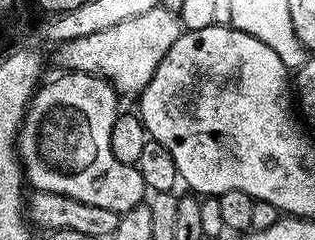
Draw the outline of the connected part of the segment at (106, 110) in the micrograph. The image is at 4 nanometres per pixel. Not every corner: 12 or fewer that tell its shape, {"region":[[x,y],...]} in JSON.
{"region":[[42,83],[17,157],[28,187],[119,214],[147,196],[111,154],[119,93]]}

